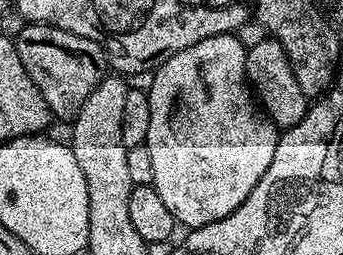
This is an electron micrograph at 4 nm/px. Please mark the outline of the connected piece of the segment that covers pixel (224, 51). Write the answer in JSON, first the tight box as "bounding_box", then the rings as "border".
{"bounding_box":[146,33,278,230],"border":[[[227,33],[218,35],[214,39],[202,39],[202,43],[194,43],[194,47],[186,47],[186,51],[178,51],[166,63],[162,63],[159,69],[151,74],[152,86],[147,86],[148,102],[150,103],[150,131],[146,142],[150,151],[150,164],[154,167],[154,179],[152,184],[155,185],[158,195],[162,195],[162,203],[170,207],[170,215],[176,217],[181,226],[189,230],[202,227],[206,223],[214,223],[223,217],[229,217],[235,209],[254,191],[258,179],[266,175],[266,167],[270,167],[270,159],[274,159],[276,142],[278,140],[278,130],[267,116],[258,108],[254,100],[254,94],[244,75],[244,64],[246,63],[246,48],[243,42],[236,35]]]}

